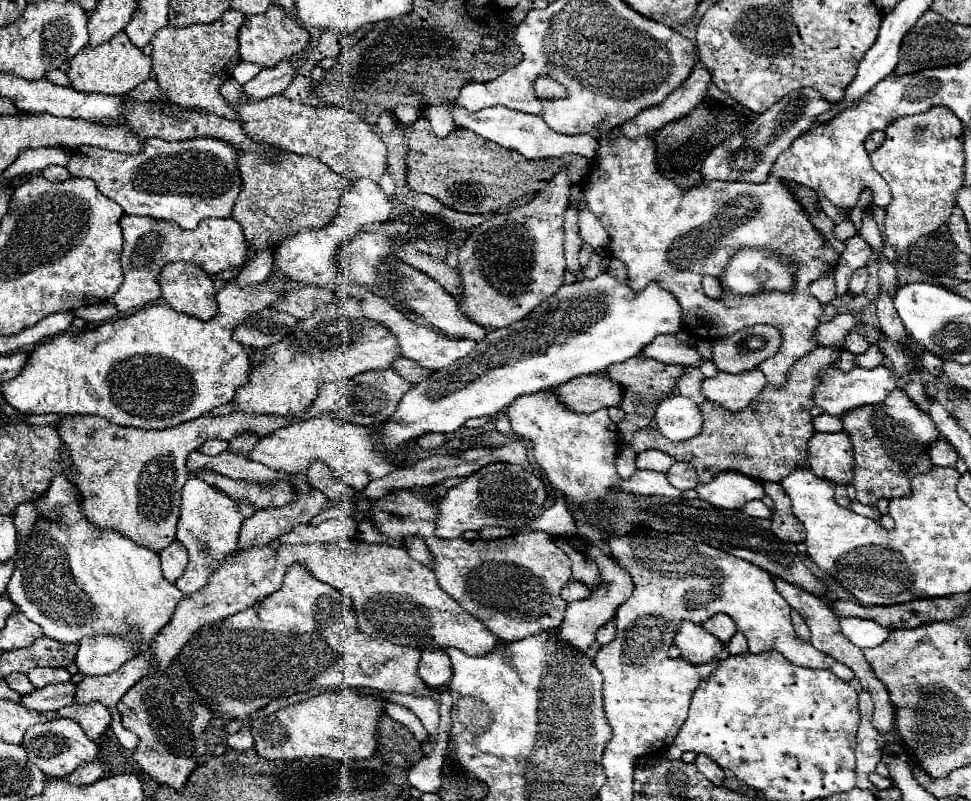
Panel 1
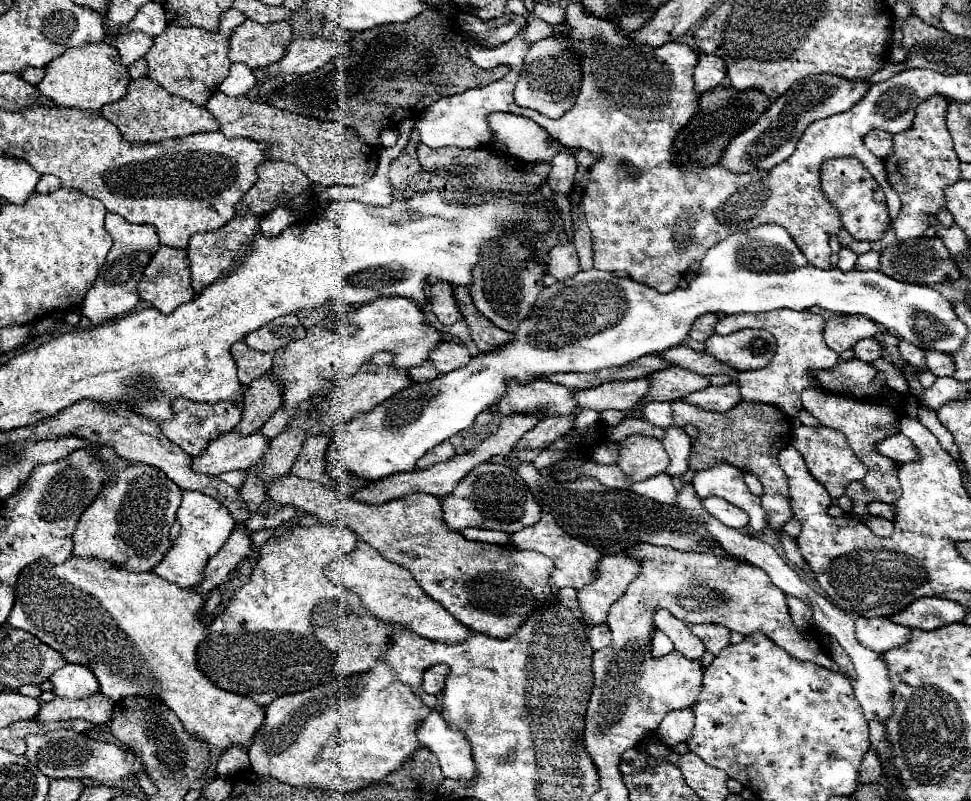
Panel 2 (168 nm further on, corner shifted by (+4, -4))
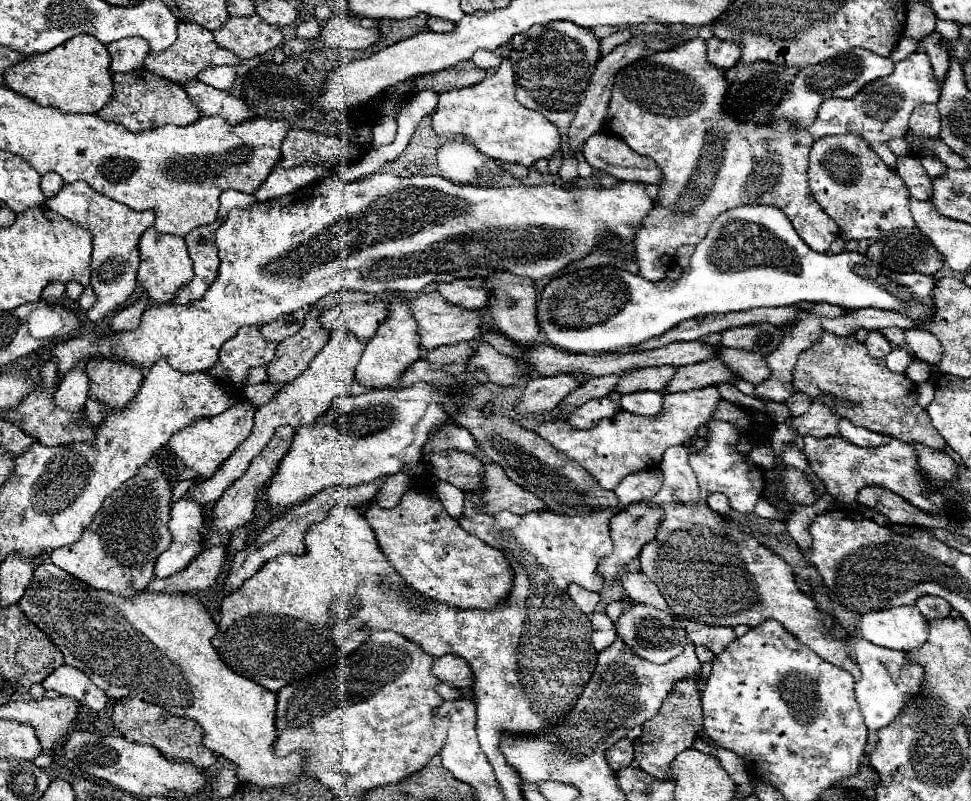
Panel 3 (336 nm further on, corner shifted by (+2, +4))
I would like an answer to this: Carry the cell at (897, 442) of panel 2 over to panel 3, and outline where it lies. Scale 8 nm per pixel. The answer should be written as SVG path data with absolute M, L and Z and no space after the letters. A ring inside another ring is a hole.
M840 419L840 435L860 447L878 447L878 445L886 445L892 441L892 437L884 433L874 433L864 427L856 427L848 419Z

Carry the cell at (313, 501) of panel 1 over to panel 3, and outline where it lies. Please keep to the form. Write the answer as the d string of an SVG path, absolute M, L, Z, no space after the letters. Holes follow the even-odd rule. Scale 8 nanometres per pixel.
M216 545L204 549L186 569L172 575L170 579L154 579L148 585L148 591L164 591L164 593L190 593L210 589L218 583L218 577L224 573L228 557L226 545Z

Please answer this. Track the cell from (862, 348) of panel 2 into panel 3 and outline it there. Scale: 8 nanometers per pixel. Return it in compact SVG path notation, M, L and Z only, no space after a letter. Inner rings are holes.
M870 331L870 333L868 333L868 337L866 337L866 347L868 347L870 357L876 357L876 359L884 359L884 357L892 351L888 339L886 339L880 331Z

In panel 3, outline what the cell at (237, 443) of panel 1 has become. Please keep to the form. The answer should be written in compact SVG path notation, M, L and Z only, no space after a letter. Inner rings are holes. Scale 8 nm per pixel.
M308 313L300 333L286 337L278 343L274 359L266 365L270 385L288 385L312 361L312 357L326 345L330 335L322 329L320 321Z

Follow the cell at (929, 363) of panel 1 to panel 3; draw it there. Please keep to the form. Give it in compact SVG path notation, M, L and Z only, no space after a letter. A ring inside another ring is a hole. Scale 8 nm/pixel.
M890 327L890 329L884 329L882 331L882 335L884 337L888 337L888 341L890 343L894 343L894 345L898 345L898 347L904 347L904 329L900 329L900 327Z

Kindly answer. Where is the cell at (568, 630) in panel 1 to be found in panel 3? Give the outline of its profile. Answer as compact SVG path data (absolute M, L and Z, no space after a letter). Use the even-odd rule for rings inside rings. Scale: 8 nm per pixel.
M632 503L610 519L610 539L612 539L614 549L612 549L612 555L606 557L606 561L602 561L602 565L598 567L598 575L604 579L606 585L612 585L622 579L628 563L640 555L642 547L648 541L652 541L656 537L656 529L658 529L660 521L662 521L662 509L648 507L646 503Z

